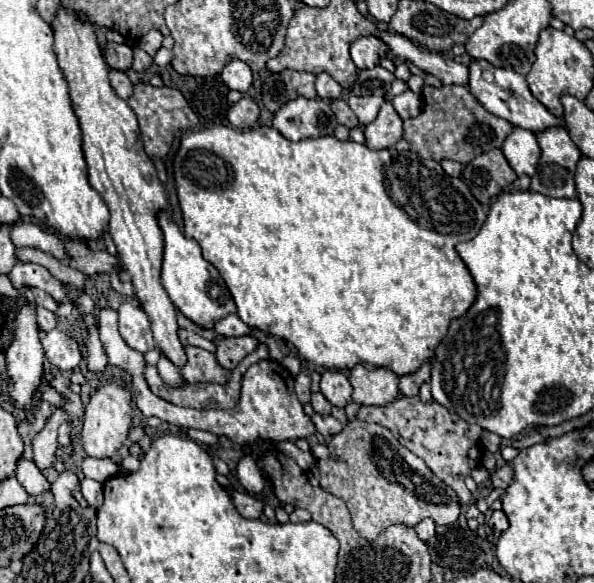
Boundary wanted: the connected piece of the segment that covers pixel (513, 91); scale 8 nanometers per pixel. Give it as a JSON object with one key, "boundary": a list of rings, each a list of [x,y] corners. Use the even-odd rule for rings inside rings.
{"boundary":[[[472,61],[468,67],[470,67],[470,83],[468,83],[468,87],[470,87],[472,95],[476,95],[476,99],[478,99],[490,113],[494,113],[494,115],[498,115],[498,117],[510,121],[510,123],[516,125],[516,127],[528,129],[528,131],[532,131],[532,133],[542,133],[542,131],[546,131],[546,129],[550,129],[550,127],[564,127],[564,119],[554,117],[554,115],[530,93],[524,75],[494,67],[494,69],[492,69],[492,77],[494,77],[494,79],[492,79],[492,83],[488,83],[488,81],[484,81],[484,77],[482,77],[482,67],[480,67],[478,61]]]}

